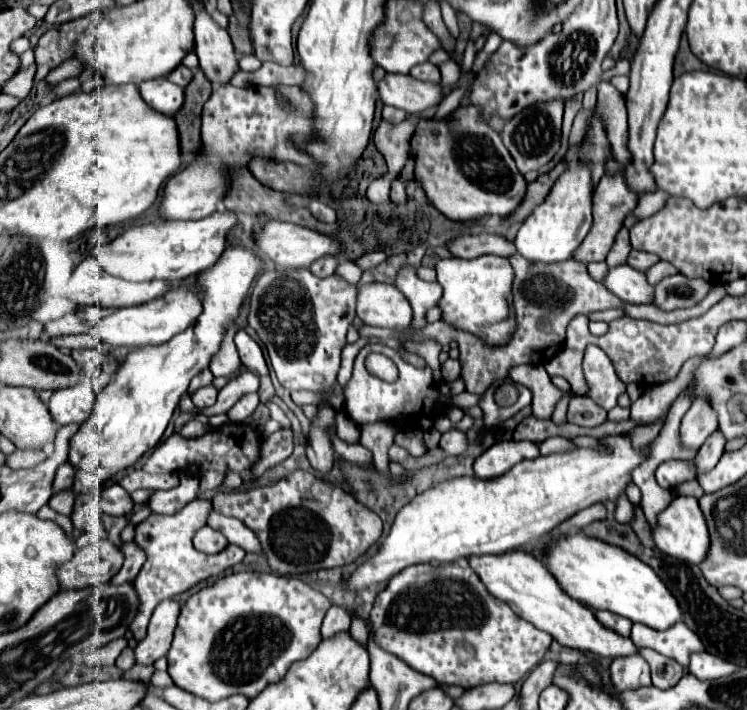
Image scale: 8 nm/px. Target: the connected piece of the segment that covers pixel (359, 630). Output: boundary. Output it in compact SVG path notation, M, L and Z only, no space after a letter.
M353 617L351 621L351 626L349 632L355 642L363 644L365 648L368 647L368 631L365 623L358 618Z

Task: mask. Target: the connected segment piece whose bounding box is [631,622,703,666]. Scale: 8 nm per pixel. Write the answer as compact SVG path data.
M683 622L675 624L675 628L669 628L667 632L653 630L645 624L633 624L631 640L639 644L641 648L651 648L667 658L677 660L681 666L687 666L689 654L703 650L703 642L691 628L687 628Z

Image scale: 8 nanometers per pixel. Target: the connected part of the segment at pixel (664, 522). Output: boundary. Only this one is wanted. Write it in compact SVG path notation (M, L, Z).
M677 496L669 508L659 514L659 524L653 530L653 538L657 548L677 560L685 560L691 564L701 564L707 554L709 554L709 546L711 546L711 538L709 538L709 528L705 522L705 516L699 508L697 498L689 498L689 496Z

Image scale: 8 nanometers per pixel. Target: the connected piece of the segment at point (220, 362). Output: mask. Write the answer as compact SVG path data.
M227 328L227 336L223 336L223 348L215 354L215 360L211 362L213 376L229 378L229 376L239 372L241 360L237 356L237 350L235 350L235 344L233 344L235 332L237 332L237 328Z

